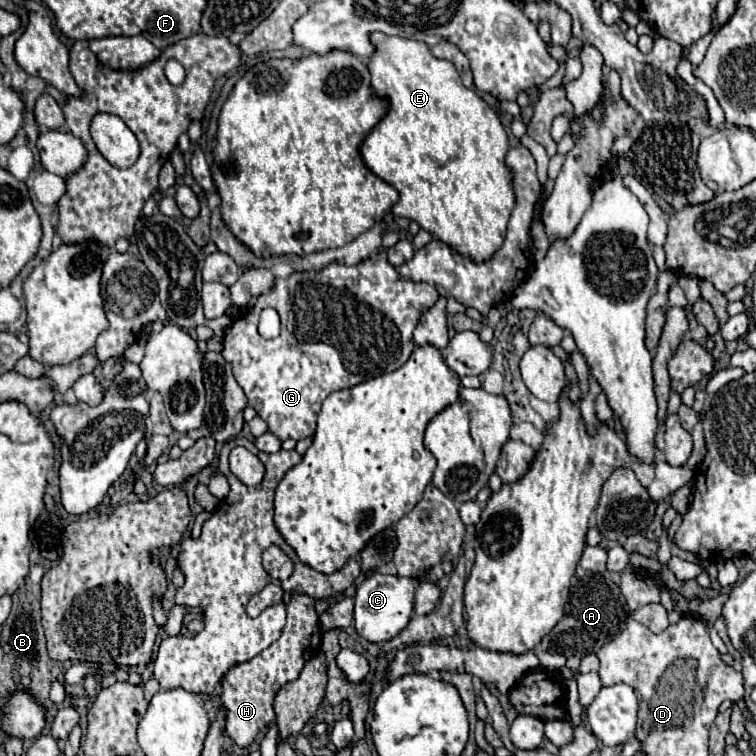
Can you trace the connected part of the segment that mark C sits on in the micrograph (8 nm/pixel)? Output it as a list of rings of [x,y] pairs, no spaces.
[[[374,572],[368,576],[356,590],[356,606],[354,606],[354,626],[356,632],[368,642],[388,642],[406,628],[414,610],[414,590],[416,584],[412,578],[388,576]]]

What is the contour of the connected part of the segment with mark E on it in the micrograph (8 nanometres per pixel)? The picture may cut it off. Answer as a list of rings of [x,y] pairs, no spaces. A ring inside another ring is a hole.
[[[374,34],[372,40],[376,44],[376,54],[368,62],[372,88],[376,96],[390,98],[390,110],[360,148],[366,166],[398,190],[400,200],[392,208],[394,217],[418,222],[432,236],[472,262],[488,262],[504,244],[506,226],[516,206],[512,172],[504,160],[510,144],[498,114],[462,84],[454,64],[434,58],[426,44],[382,34]]]

